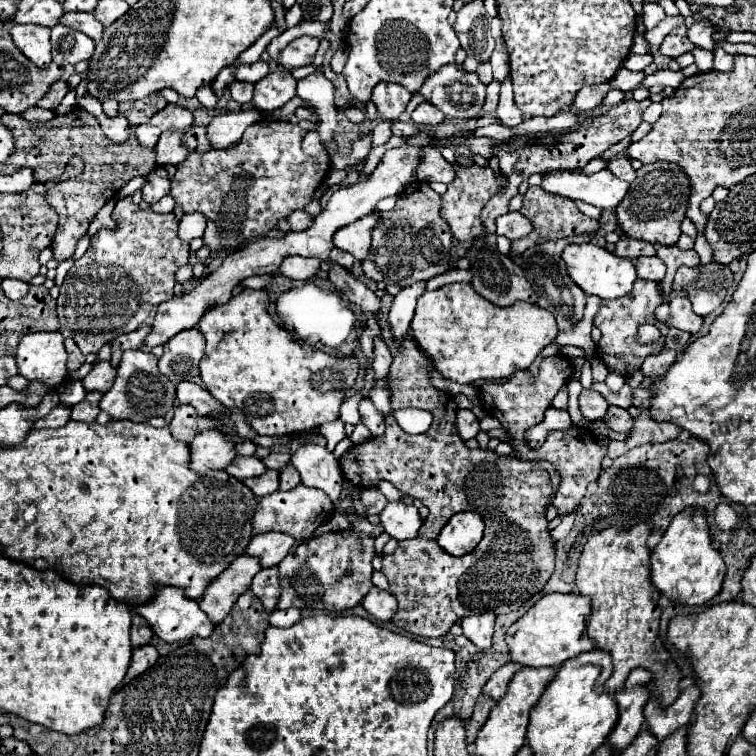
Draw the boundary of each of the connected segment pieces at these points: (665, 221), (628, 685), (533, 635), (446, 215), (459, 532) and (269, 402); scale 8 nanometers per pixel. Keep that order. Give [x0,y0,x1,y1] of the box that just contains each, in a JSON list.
[[615,162,689,246],[609,668,653,752],[505,592,595,666],[441,164,505,240],[439,512,483,556],[199,290,359,436]]

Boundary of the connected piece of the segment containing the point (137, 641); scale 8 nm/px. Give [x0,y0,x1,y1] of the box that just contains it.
[131,614,153,648]

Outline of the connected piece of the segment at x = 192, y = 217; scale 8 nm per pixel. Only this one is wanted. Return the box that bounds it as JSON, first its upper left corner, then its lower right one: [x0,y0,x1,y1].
[179,212,205,242]

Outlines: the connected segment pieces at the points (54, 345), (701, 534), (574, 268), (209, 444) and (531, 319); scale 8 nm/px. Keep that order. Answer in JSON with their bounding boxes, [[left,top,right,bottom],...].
[[17,332,67,388],[651,506,725,606],[563,244,635,300],[189,430,237,472],[411,282,557,384]]

